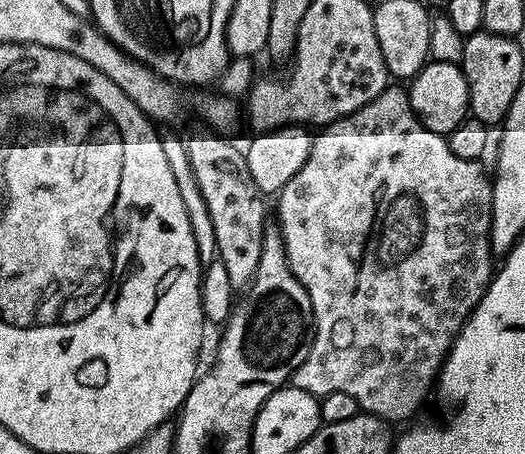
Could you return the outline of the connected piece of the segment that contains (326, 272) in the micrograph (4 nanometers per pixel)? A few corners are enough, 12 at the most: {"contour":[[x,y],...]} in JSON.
{"contour":[[390,84],[276,195],[292,385],[408,423],[495,273],[493,184]]}

